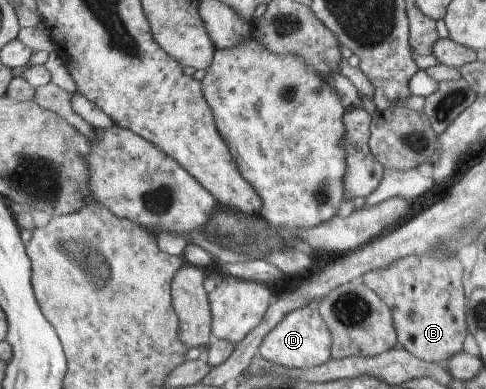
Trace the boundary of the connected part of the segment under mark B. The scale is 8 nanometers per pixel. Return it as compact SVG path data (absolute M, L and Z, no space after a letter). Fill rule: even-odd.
M408 255L395 260L390 266L365 272L364 284L386 305L397 336L397 344L412 356L426 361L445 364L451 356L469 347L465 325L466 298L462 292L462 264L456 257L438 260L427 255Z

